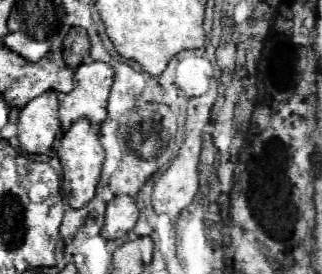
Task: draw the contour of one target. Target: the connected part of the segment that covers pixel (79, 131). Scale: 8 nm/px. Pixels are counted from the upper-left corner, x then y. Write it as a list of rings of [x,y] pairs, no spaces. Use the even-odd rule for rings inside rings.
[[[87,118],[77,120],[65,132],[57,154],[59,154],[61,166],[63,166],[63,178],[65,178],[67,188],[69,188],[69,204],[73,208],[81,208],[81,206],[85,206],[95,196],[95,190],[97,190],[97,184],[99,184],[101,164],[105,160],[105,152],[103,152],[103,146],[99,142],[97,128]]]

